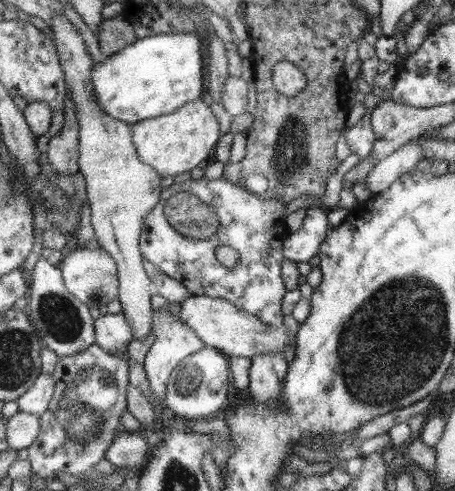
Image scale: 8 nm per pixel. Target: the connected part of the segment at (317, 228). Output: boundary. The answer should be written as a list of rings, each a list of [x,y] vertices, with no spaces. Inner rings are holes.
[[[311,206],[307,209],[302,226],[283,240],[284,258],[296,263],[308,262],[317,255],[328,231],[327,214],[322,206]]]

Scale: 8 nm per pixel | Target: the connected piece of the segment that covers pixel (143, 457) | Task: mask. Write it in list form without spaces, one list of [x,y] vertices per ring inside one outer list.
[[[124,430],[112,442],[105,452],[106,460],[118,468],[126,466],[143,471],[152,456],[150,451],[152,446],[148,447],[146,440],[140,436],[139,432],[131,433]]]

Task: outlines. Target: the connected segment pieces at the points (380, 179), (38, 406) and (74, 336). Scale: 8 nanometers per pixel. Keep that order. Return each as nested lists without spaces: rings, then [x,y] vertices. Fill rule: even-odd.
[[[416,141],[403,145],[396,153],[380,159],[365,178],[372,195],[384,192],[397,178],[410,173],[424,159],[424,151]]]
[[[53,375],[38,376],[34,385],[17,401],[18,411],[40,417],[50,405],[54,388],[56,388],[56,382]]]
[[[40,258],[35,264],[32,275],[29,280],[28,290],[28,308],[27,313],[34,328],[42,336],[42,343],[48,349],[52,350],[59,358],[74,356],[78,352],[84,352],[95,343],[95,319],[90,315],[87,304],[78,300],[66,287],[63,281],[61,268],[50,264],[45,258]]]

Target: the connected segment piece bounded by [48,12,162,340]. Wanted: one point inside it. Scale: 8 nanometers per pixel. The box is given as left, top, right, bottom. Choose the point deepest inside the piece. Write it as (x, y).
(121, 189)

